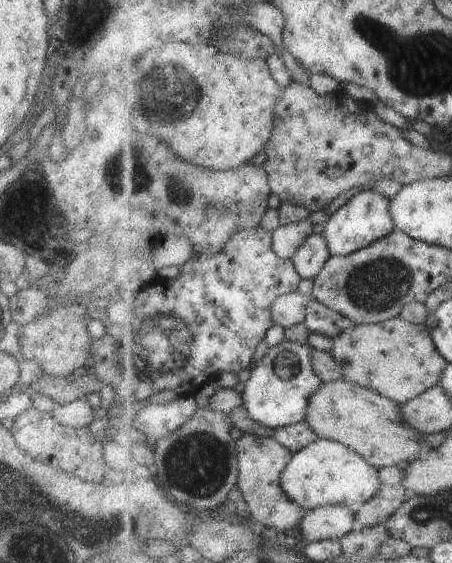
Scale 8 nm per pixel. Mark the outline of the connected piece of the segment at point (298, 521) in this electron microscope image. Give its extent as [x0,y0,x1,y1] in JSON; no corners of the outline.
[237,433,307,531]

